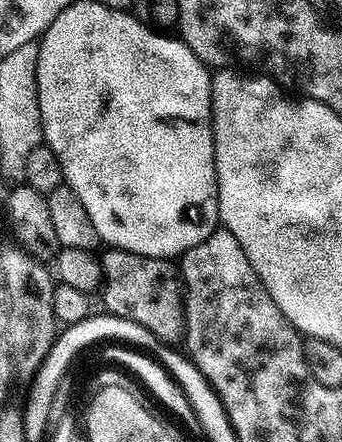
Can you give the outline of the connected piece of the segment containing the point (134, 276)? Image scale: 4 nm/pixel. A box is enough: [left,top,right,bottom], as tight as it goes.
[100,249,186,345]

